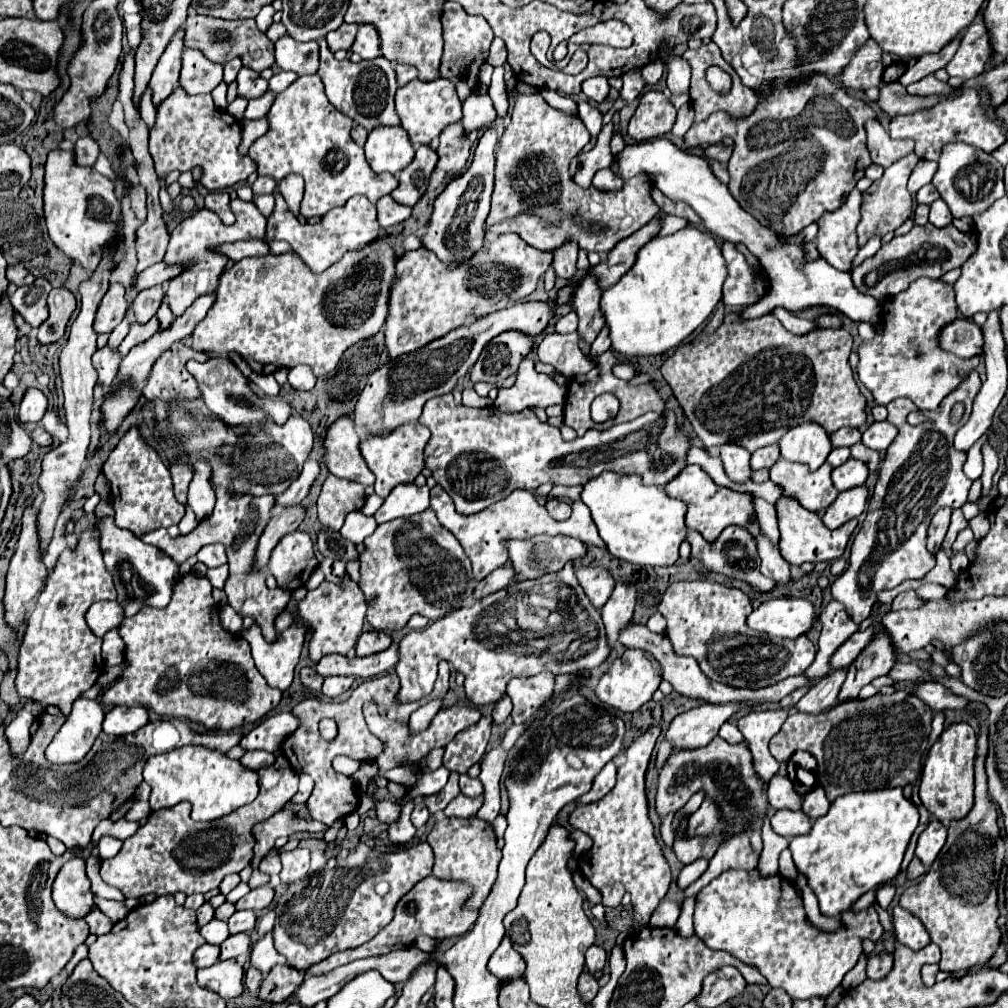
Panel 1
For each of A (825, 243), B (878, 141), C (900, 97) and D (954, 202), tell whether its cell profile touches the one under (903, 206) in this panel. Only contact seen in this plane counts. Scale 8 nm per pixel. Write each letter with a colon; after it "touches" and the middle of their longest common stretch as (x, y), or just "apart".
A: touches (859, 222)
B: touches (899, 158)
C: apart
D: apart

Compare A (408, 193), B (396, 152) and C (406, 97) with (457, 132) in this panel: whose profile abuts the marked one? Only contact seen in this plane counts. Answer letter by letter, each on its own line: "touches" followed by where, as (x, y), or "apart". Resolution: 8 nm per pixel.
A: touches (437, 159)
B: apart
C: touches (447, 126)

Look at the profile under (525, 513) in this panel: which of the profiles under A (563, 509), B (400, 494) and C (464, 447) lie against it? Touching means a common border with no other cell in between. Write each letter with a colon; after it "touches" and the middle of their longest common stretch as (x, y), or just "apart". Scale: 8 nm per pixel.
A: touches (555, 518)
B: touches (429, 498)
C: touches (484, 508)

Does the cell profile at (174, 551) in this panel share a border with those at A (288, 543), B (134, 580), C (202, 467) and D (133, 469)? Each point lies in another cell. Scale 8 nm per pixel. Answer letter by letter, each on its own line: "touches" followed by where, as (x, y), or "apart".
A: touches (283, 589)
B: touches (161, 551)
C: touches (214, 502)
D: touches (154, 531)

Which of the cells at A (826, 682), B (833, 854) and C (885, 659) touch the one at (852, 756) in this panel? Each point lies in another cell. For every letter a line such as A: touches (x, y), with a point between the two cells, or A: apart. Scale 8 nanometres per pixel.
A: touches (812, 712)
B: touches (867, 790)
C: touches (849, 700)

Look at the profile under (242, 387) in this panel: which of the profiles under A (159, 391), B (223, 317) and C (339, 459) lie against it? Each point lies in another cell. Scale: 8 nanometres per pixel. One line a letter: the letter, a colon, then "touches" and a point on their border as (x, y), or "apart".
A: touches (193, 375)
B: touches (219, 355)
C: apart

